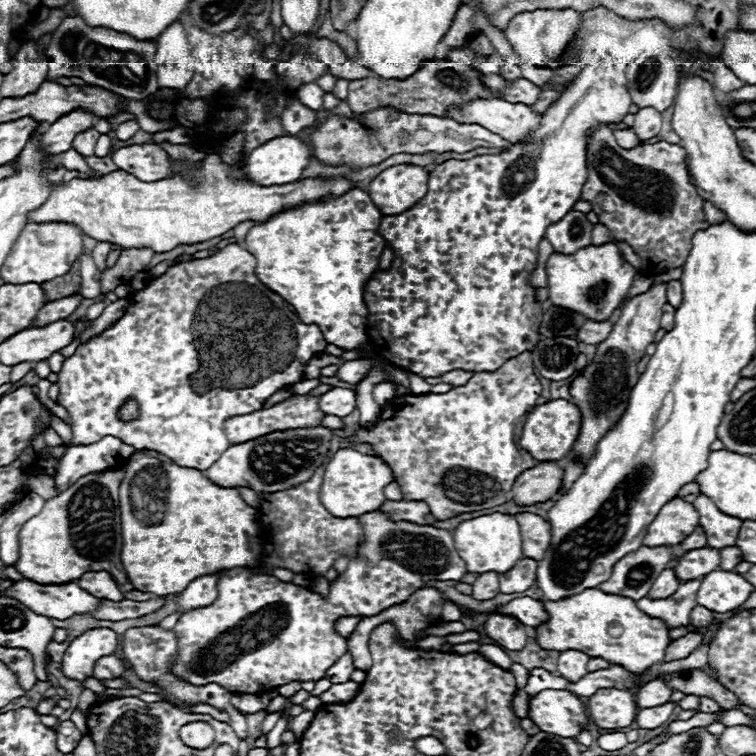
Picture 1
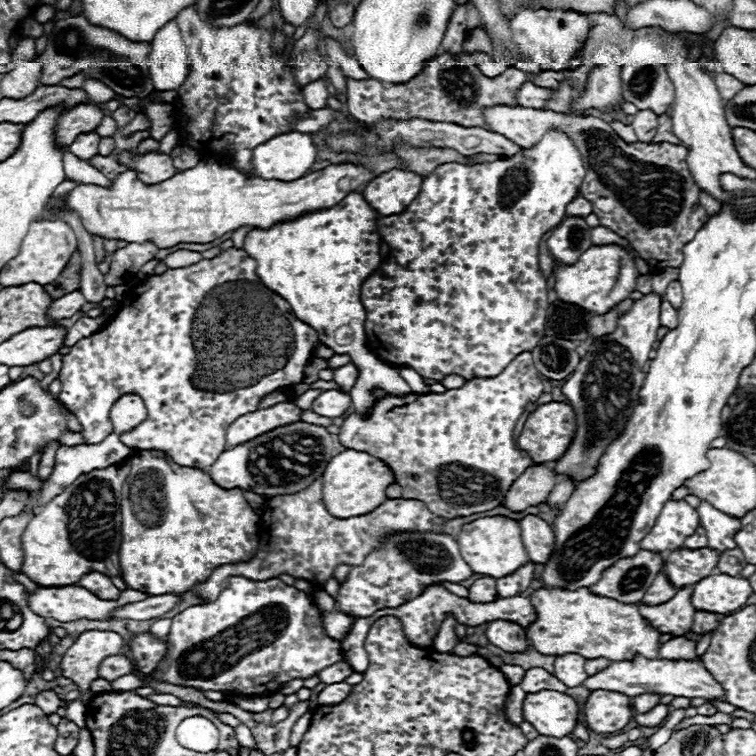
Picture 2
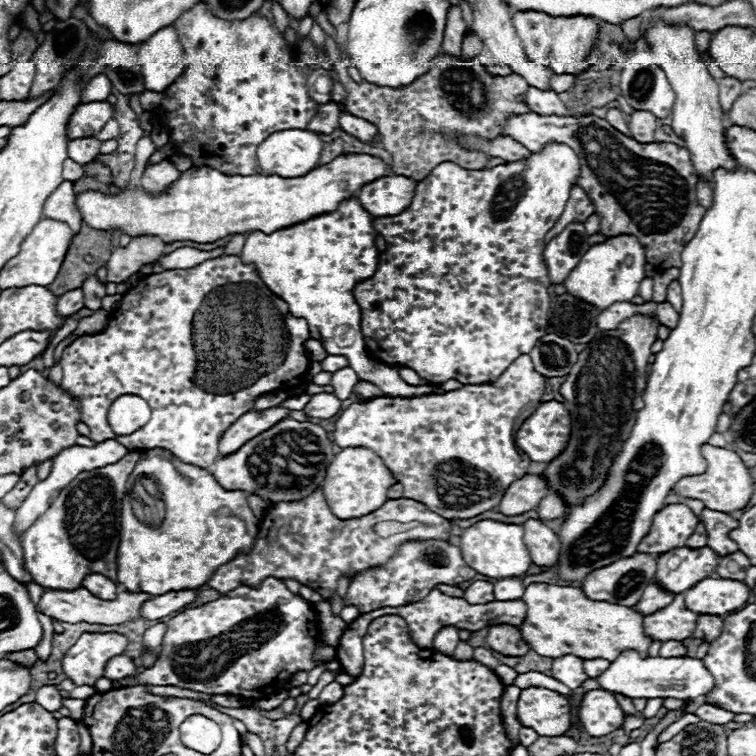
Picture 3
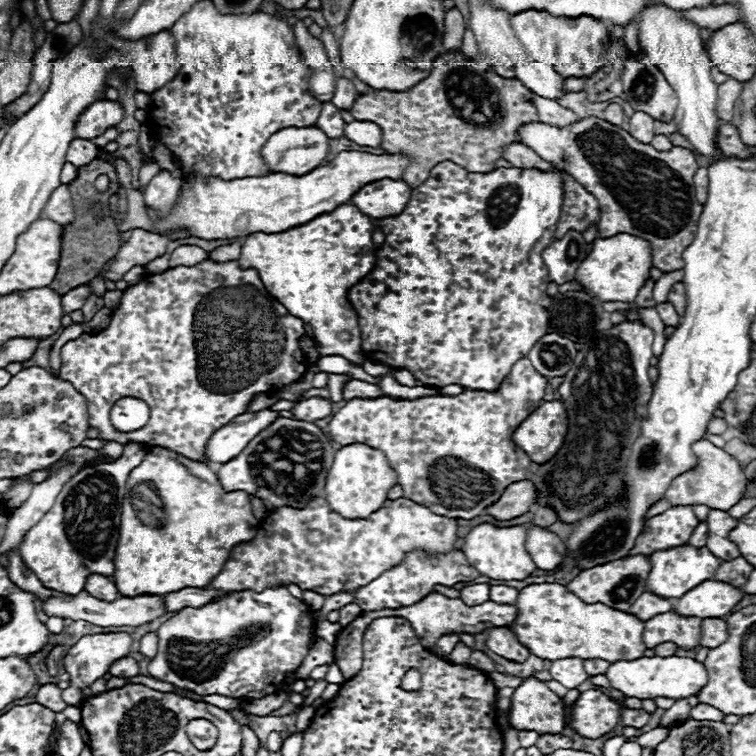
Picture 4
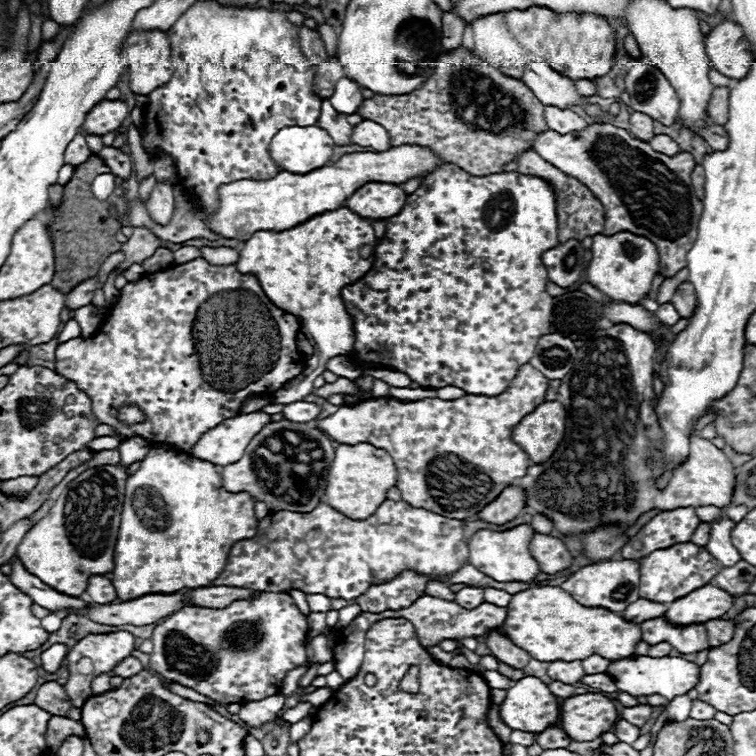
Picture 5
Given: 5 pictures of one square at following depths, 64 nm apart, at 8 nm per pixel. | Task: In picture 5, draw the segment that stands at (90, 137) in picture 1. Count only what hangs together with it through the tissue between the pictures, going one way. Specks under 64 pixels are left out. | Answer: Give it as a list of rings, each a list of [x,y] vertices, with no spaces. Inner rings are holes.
[[[78,134],[78,136],[74,136],[74,140],[68,144],[68,148],[66,148],[66,152],[64,152],[64,160],[66,160],[66,164],[70,164],[70,166],[80,166],[80,164],[84,164],[92,154],[94,154],[94,152],[92,152],[90,146],[86,144],[86,138],[84,138],[82,134]]]

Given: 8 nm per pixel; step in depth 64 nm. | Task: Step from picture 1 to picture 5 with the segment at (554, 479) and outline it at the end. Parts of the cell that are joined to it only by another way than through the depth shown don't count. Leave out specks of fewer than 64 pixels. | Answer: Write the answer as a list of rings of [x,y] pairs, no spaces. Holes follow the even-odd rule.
[[[508,486],[502,490],[502,496],[498,496],[498,500],[490,502],[486,508],[482,508],[482,512],[478,512],[478,518],[492,524],[504,524],[522,514],[524,508],[526,508],[524,490],[520,486]]]

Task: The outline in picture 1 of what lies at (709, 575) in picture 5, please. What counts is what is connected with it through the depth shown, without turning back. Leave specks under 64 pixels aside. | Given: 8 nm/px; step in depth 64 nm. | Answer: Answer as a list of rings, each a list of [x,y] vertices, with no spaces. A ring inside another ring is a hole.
[[[698,548],[690,550],[680,556],[680,560],[674,564],[674,570],[678,572],[680,580],[694,580],[698,576],[706,576],[720,566],[720,550],[716,548]]]

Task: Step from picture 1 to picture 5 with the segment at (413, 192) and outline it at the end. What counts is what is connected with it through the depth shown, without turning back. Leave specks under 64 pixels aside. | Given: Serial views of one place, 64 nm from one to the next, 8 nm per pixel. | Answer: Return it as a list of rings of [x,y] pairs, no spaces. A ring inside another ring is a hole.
[[[368,182],[358,192],[354,192],[344,206],[358,212],[362,218],[382,220],[386,216],[394,216],[406,204],[408,194],[398,184],[390,182]]]

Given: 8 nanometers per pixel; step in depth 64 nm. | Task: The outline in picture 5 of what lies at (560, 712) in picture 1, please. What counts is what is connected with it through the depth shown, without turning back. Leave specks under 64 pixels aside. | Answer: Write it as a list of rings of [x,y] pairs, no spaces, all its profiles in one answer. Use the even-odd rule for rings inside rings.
[[[526,676],[508,688],[500,708],[494,704],[494,715],[502,716],[512,730],[540,734],[552,724],[558,724],[560,702],[540,678]]]

